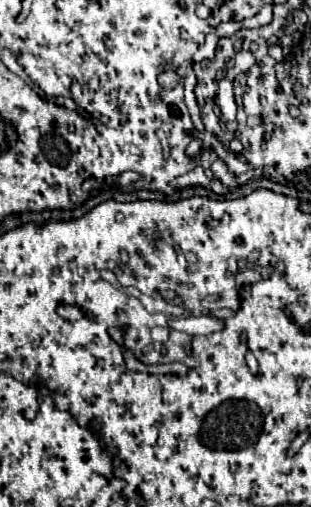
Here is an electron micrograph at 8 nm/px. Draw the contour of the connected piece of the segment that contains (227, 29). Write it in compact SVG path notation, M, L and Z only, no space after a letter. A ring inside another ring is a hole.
M230 20L228 22L225 23L221 23L217 29L216 29L216 33L219 37L231 37L233 36L238 30L240 30L241 23L235 20ZM232 23L236 23L236 27L235 25L233 25Z

